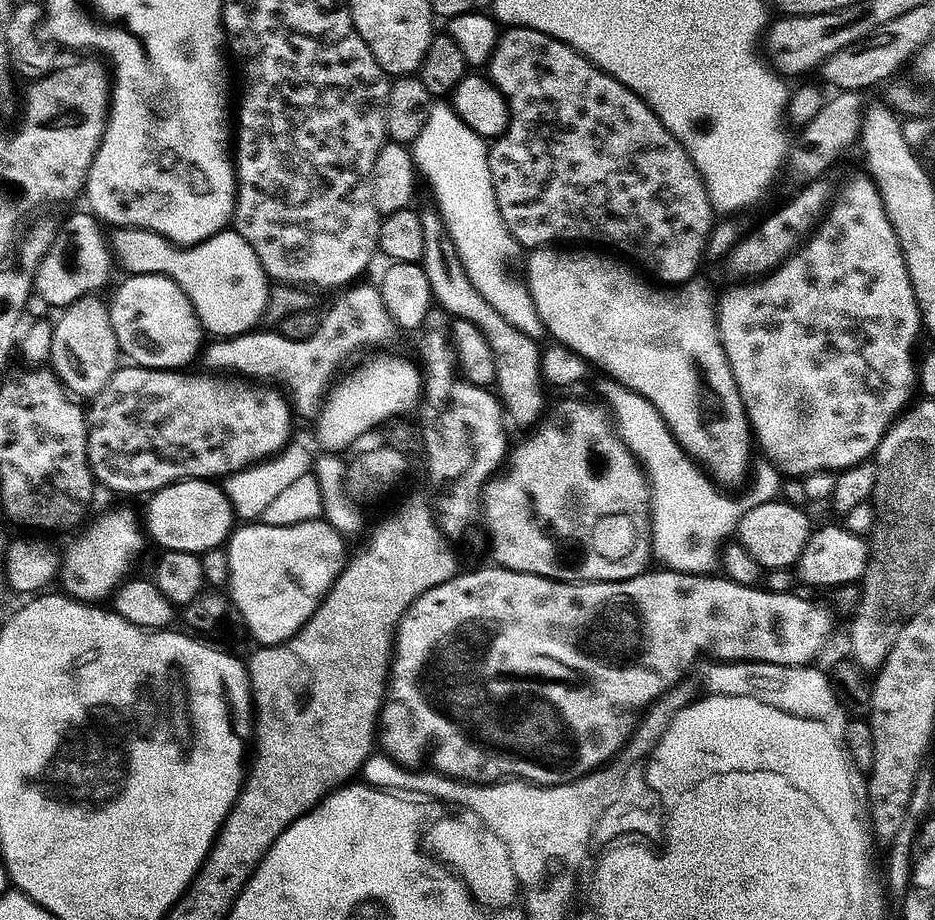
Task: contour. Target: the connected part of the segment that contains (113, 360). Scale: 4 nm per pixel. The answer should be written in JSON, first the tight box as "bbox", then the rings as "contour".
{"bbox":[50,295,122,402],"contour":[[[99,295],[87,296],[59,313],[60,321],[55,321],[52,329],[52,355],[50,357],[51,371],[64,383],[64,387],[77,401],[91,402],[106,390],[110,378],[114,378],[117,368],[122,364],[122,353],[118,334],[114,334],[112,309],[107,303],[100,301]]]}

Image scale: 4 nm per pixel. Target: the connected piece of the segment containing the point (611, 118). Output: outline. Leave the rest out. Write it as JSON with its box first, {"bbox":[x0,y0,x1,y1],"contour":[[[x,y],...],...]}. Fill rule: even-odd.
{"bbox":[486,28,714,286],"contour":[[[508,28],[501,35],[486,72],[496,89],[508,99],[512,115],[504,135],[491,145],[488,161],[500,213],[521,249],[564,246],[567,240],[581,240],[584,244],[605,244],[633,256],[649,272],[644,271],[649,277],[657,276],[664,286],[688,284],[701,275],[700,263],[705,263],[708,238],[714,227],[708,185],[687,150],[668,133],[657,116],[648,116],[648,128],[640,124],[642,98],[607,76],[570,45],[533,28]],[[580,116],[596,116],[596,120],[588,124]],[[564,128],[572,136],[584,132],[580,140],[596,140],[596,144],[604,144],[596,152],[616,152],[616,156],[548,156],[548,140],[552,140],[548,132],[564,132]],[[520,144],[524,144],[524,152],[548,156],[548,160],[516,160]]]}

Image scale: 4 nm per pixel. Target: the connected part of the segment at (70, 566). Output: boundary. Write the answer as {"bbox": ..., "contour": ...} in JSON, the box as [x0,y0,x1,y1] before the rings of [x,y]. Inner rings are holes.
{"bbox":[58,508,146,606],"contour":[[[124,508],[94,520],[83,529],[84,536],[78,537],[64,554],[62,552],[58,580],[64,583],[63,591],[73,600],[96,606],[104,602],[107,596],[109,599],[133,575],[132,567],[144,552],[146,532],[141,521],[140,524],[136,521],[135,514]]]}

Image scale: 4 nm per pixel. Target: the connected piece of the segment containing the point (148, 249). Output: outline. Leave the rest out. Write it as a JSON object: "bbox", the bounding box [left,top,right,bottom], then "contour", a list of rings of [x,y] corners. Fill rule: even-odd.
{"bbox":[110,228,270,338],"contour":[[[116,228],[110,236],[110,247],[117,265],[125,268],[128,276],[165,276],[184,291],[186,298],[195,306],[200,324],[205,333],[212,338],[231,338],[244,336],[247,332],[261,327],[260,319],[270,308],[270,281],[264,272],[258,254],[250,247],[250,242],[234,230],[225,230],[212,236],[206,242],[191,246],[181,246],[145,228]]]}

